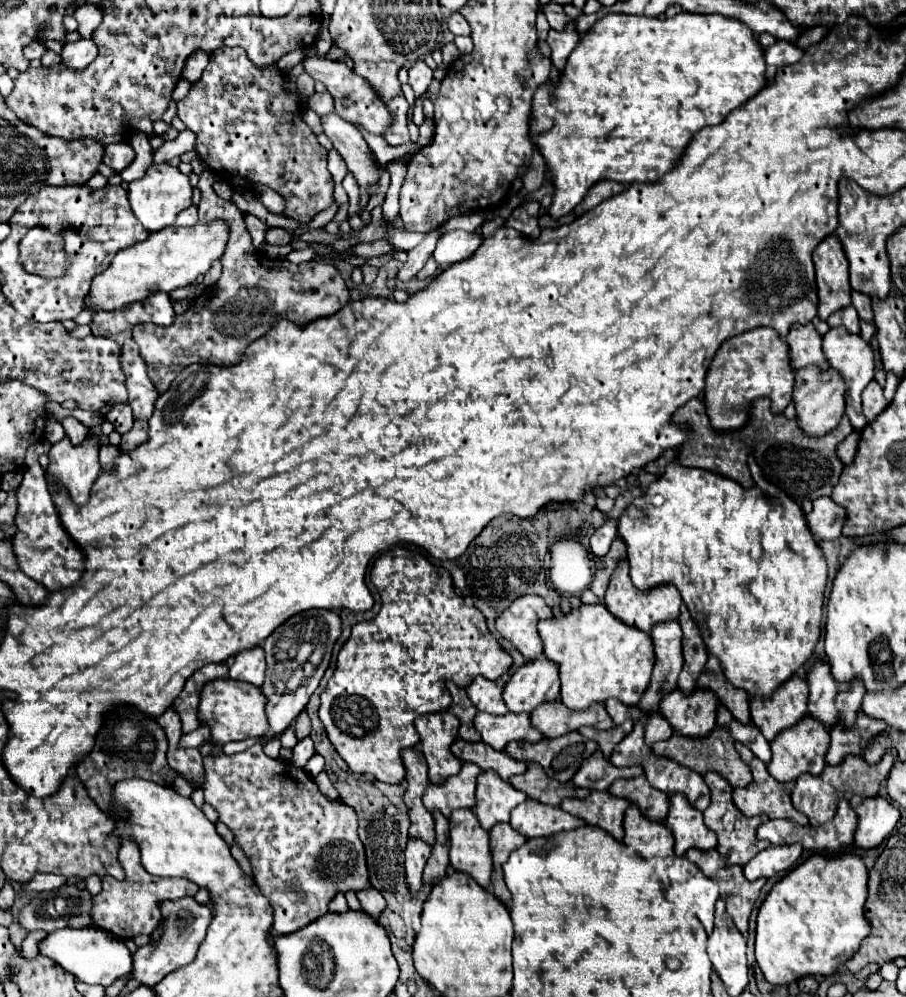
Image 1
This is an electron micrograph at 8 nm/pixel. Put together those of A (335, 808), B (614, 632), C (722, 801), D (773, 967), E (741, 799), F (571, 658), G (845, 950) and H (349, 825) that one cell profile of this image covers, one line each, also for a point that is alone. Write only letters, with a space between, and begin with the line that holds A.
A H
B F
C
D G
E

